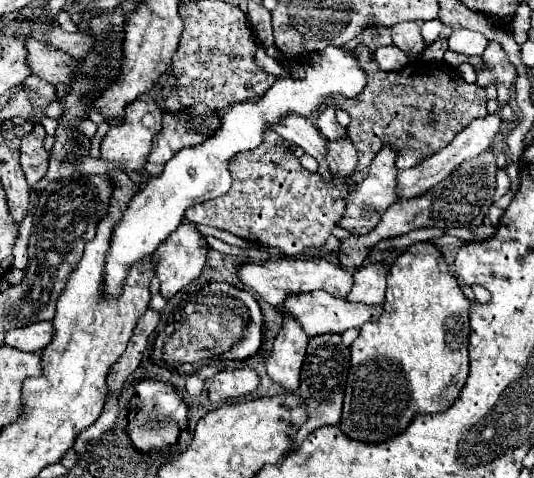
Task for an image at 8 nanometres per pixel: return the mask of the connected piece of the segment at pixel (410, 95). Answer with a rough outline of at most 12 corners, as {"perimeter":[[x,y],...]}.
{"perimeter":[[447,62],[381,72],[355,98],[349,140],[367,174],[383,144],[397,168],[433,156],[475,118],[485,90]]}

